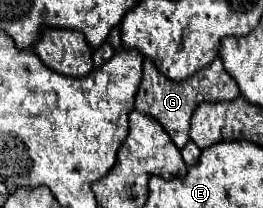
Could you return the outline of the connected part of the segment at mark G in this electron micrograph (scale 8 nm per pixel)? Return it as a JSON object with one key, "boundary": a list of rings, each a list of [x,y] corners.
{"boundary":[[[144,58],[144,76],[136,94],[136,110],[142,114],[148,114],[156,118],[178,150],[182,150],[190,142],[190,118],[198,104],[202,102],[220,102],[220,100],[234,100],[240,96],[238,84],[232,80],[232,76],[224,70],[222,60],[216,58],[210,66],[198,70],[194,76],[190,76],[184,82],[172,82],[168,80],[152,60]]]}

